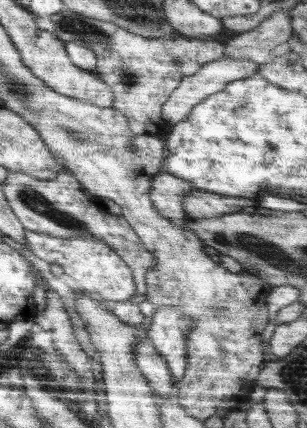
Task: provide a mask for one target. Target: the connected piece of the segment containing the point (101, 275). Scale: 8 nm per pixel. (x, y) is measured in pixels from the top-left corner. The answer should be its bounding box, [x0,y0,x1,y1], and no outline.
[25,230,135,302]

